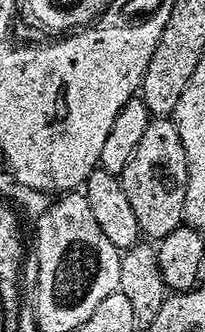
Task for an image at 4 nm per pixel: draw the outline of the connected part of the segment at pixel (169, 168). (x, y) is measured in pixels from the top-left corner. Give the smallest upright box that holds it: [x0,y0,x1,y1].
[118,116,188,238]

